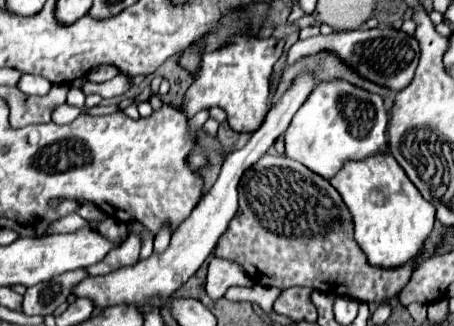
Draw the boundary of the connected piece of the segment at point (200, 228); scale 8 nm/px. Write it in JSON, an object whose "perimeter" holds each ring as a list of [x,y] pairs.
{"perimeter":[[[310,73],[300,75],[292,83],[290,91],[284,93],[282,99],[270,109],[262,127],[250,137],[250,141],[242,149],[226,155],[218,181],[204,195],[200,205],[196,205],[196,209],[192,211],[188,221],[184,221],[184,225],[180,225],[180,229],[172,235],[172,243],[162,255],[154,253],[152,257],[138,261],[132,267],[112,271],[104,277],[86,277],[72,289],[72,293],[78,297],[92,299],[96,303],[96,307],[108,307],[108,305],[120,305],[120,303],[148,303],[148,297],[170,297],[178,287],[182,287],[198,271],[198,267],[206,261],[206,257],[216,247],[218,239],[228,229],[228,223],[234,219],[234,215],[238,211],[238,183],[240,183],[244,171],[250,169],[274,145],[276,137],[280,137],[288,129],[294,113],[308,99],[312,89],[314,89],[314,77]]]}

